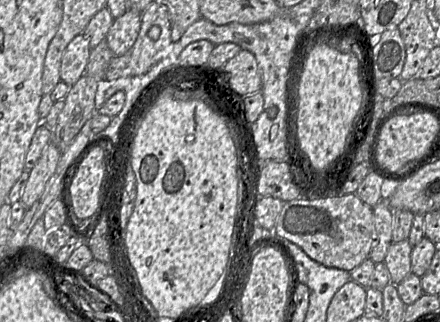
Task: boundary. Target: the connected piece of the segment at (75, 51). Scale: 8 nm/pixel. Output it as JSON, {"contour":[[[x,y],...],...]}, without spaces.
{"contour":[[[78,34],[70,41],[61,60],[62,81],[68,85],[74,85],[85,74],[90,51],[89,41],[84,34]]]}

